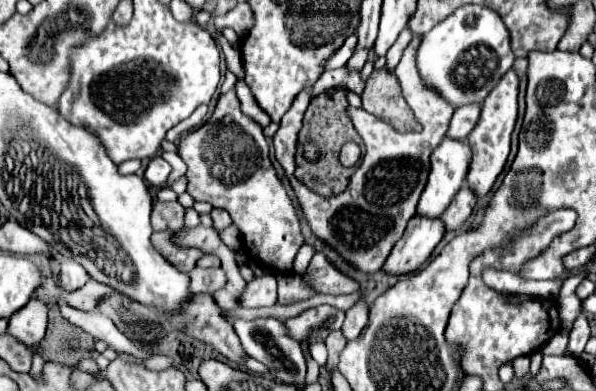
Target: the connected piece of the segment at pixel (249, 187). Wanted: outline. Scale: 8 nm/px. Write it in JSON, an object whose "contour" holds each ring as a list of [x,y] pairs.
{"contour":[[[235,91],[219,97],[211,119],[179,143],[179,155],[187,163],[187,193],[195,201],[207,201],[231,215],[233,225],[243,233],[251,259],[271,271],[293,271],[293,259],[305,243],[301,223],[293,201],[271,165],[263,127],[241,111]]]}

